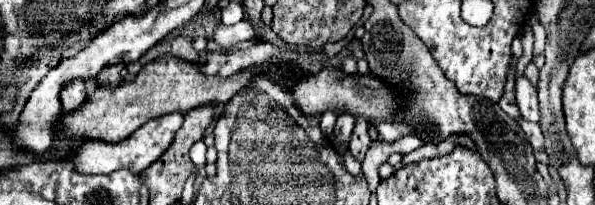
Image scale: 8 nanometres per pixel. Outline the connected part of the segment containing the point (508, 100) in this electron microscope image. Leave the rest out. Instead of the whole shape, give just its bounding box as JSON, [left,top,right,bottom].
[498,68,521,121]

